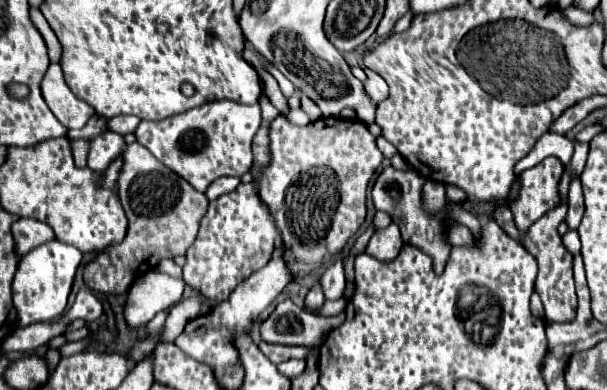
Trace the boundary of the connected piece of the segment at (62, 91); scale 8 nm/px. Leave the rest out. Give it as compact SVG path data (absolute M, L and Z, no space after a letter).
M43 38L47 42L47 52L49 58L53 58L51 66L47 68L47 74L43 76L43 98L49 106L49 110L55 114L55 118L65 126L65 128L83 128L87 120L95 114L95 110L79 100L69 86L65 84L63 70L59 66L61 58L61 44L57 38Z

